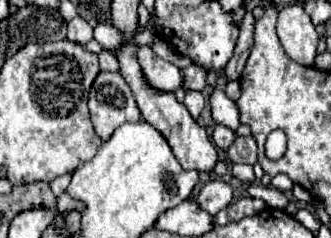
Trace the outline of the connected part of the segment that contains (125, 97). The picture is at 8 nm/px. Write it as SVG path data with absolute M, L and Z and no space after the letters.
M100 72L88 100L96 134L106 142L126 122L138 122L140 112L134 94L118 72Z

